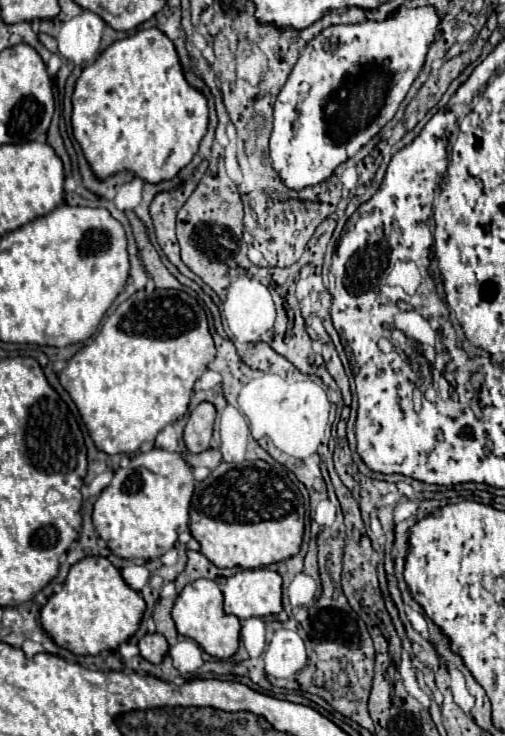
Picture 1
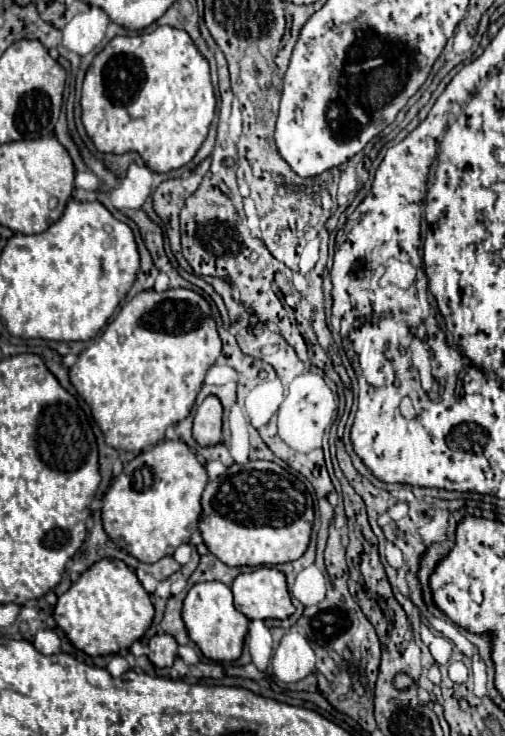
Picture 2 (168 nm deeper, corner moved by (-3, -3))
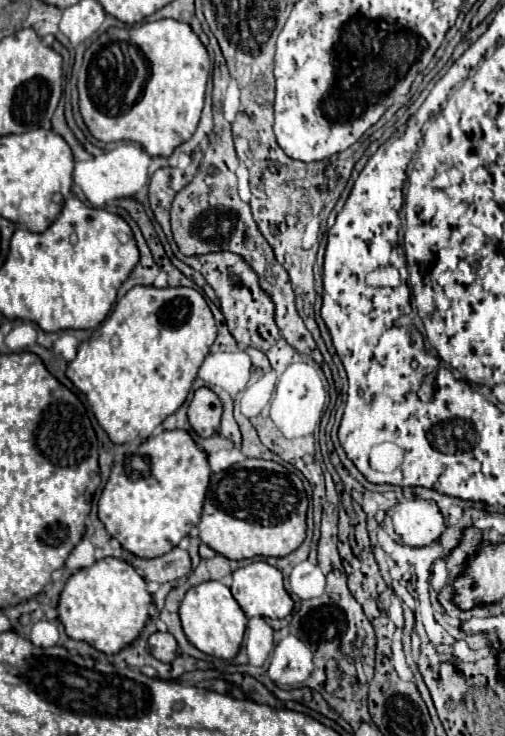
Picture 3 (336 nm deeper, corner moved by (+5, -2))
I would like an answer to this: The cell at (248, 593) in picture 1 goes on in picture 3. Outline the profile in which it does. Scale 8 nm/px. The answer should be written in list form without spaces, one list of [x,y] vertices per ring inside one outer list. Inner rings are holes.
[[[257,560],[257,562],[251,562],[251,564],[235,570],[231,592],[233,592],[235,600],[239,602],[239,606],[243,608],[247,618],[251,618],[251,616],[285,618],[293,610],[293,604],[295,604],[283,586],[283,574],[275,566],[267,564],[265,560]]]

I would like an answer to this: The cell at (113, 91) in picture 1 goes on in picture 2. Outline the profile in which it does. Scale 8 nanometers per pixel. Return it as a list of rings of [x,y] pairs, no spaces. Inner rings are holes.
[[[163,25],[153,33],[115,37],[95,57],[83,81],[81,121],[89,139],[101,153],[123,155],[135,151],[151,171],[169,173],[187,165],[195,157],[215,117],[215,105],[217,99],[211,85],[209,63],[195,49],[191,37],[185,31]]]

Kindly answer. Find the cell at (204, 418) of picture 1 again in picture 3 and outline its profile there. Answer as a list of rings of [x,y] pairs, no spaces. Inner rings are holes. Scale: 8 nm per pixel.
[[[199,388],[193,394],[193,400],[189,402],[189,422],[195,428],[195,432],[203,438],[213,436],[221,422],[221,400],[217,394],[209,388]]]

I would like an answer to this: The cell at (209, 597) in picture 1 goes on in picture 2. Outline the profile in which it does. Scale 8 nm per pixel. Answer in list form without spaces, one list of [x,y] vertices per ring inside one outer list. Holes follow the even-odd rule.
[[[209,581],[193,585],[183,601],[183,621],[191,641],[201,649],[205,657],[213,661],[235,661],[241,657],[249,619],[233,607],[231,589],[225,583]]]

